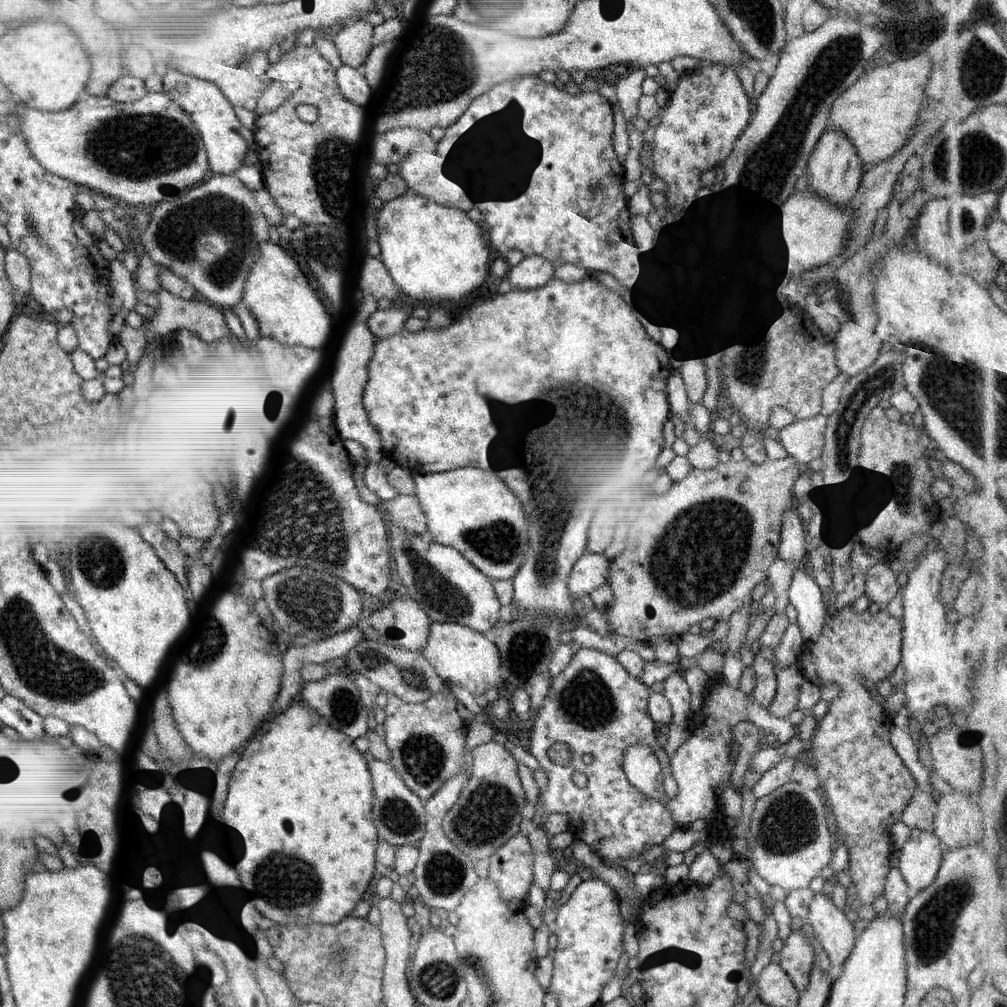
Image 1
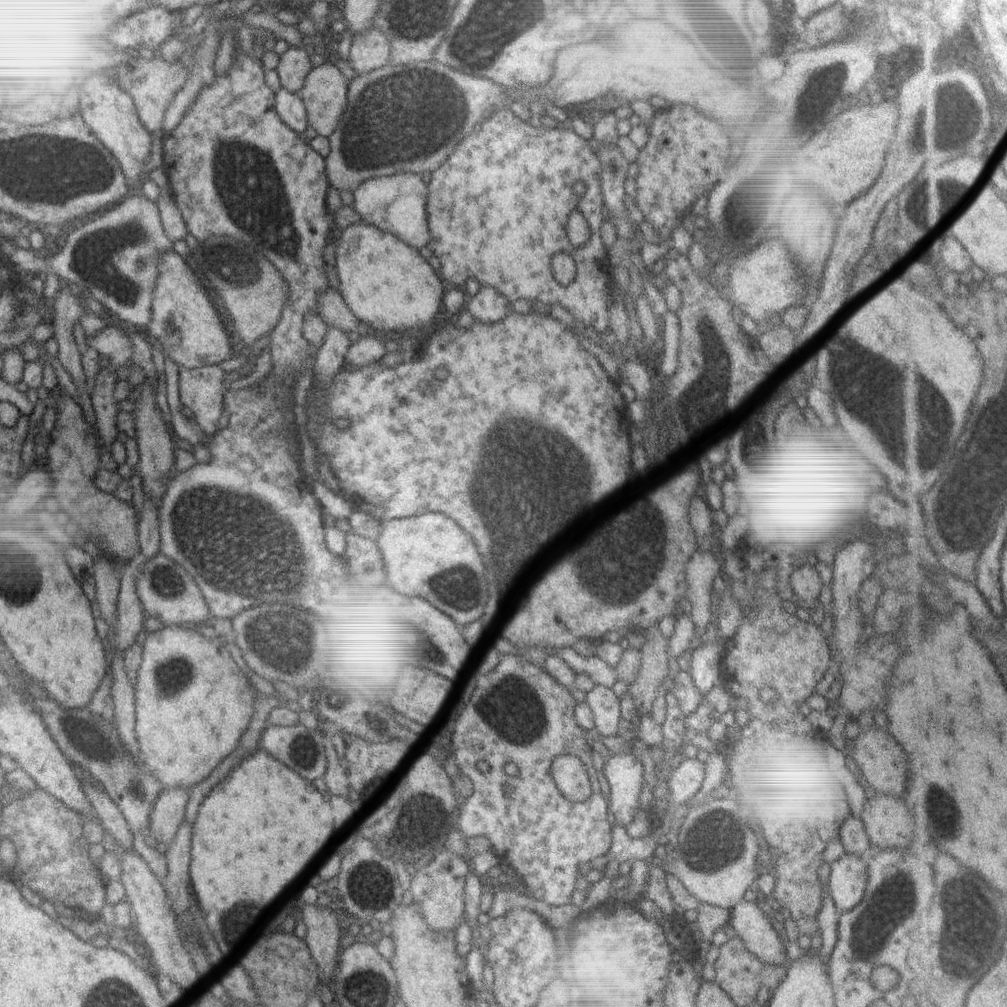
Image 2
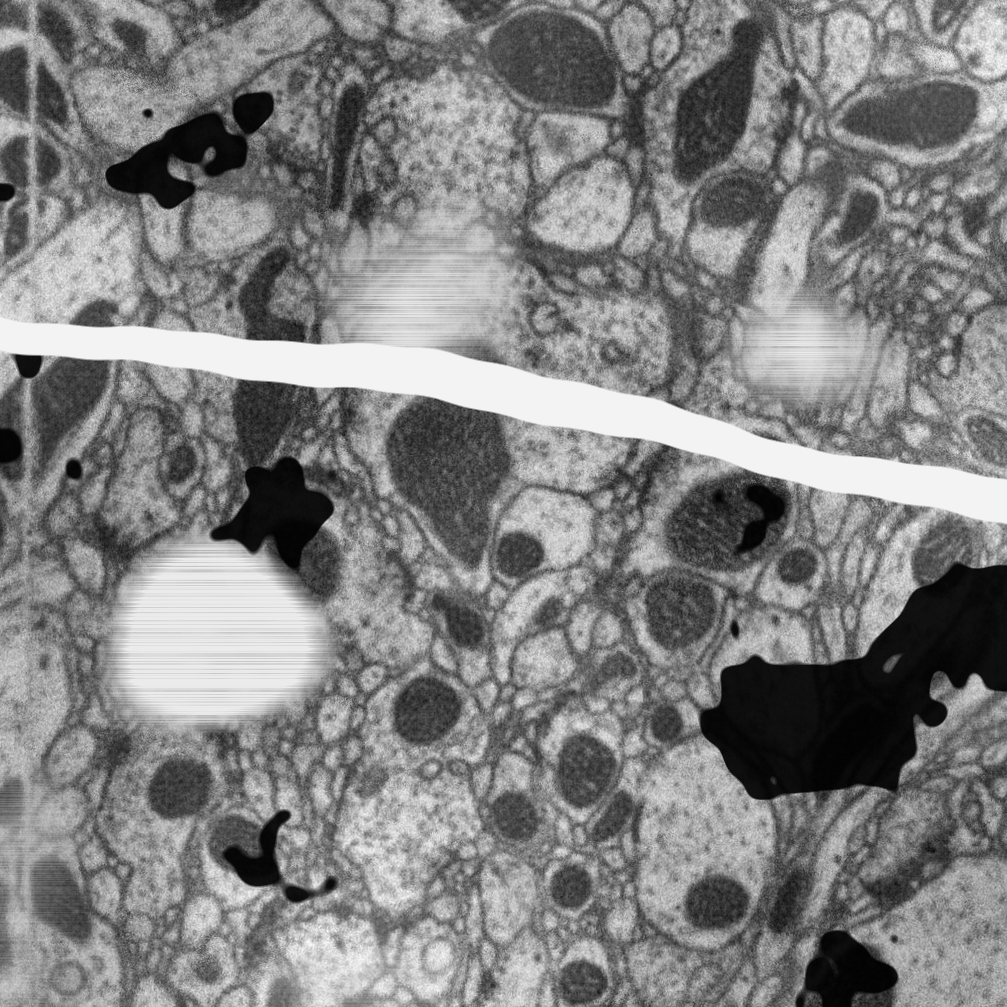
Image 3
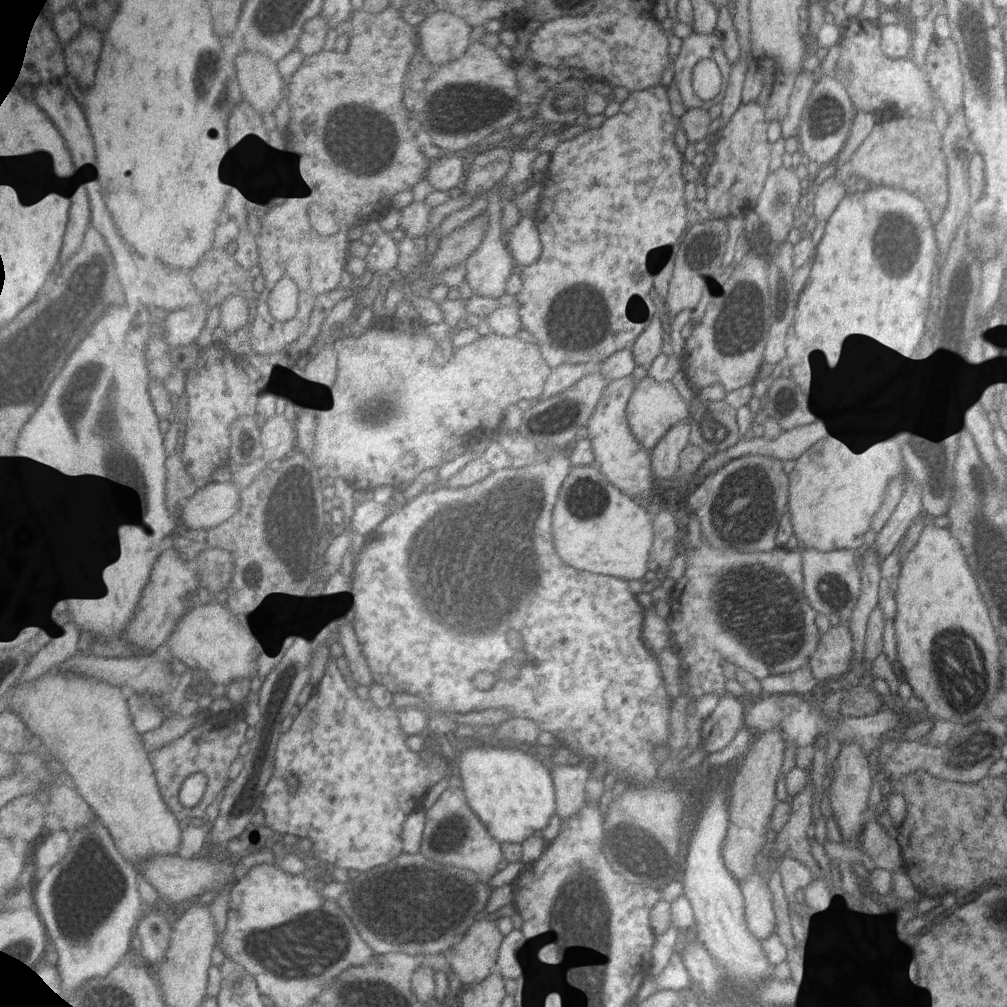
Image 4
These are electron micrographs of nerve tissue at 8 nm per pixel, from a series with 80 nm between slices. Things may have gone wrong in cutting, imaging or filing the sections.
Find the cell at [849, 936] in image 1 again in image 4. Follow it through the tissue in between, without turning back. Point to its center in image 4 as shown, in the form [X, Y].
[443, 33]

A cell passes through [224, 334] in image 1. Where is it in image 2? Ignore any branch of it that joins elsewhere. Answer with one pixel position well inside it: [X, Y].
[112, 343]

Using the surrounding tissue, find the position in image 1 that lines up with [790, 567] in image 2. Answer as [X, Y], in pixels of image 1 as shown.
[870, 563]

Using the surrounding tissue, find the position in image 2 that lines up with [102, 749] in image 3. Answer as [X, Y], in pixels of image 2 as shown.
[843, 742]

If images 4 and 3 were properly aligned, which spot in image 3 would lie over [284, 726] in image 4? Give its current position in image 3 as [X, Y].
[354, 175]

